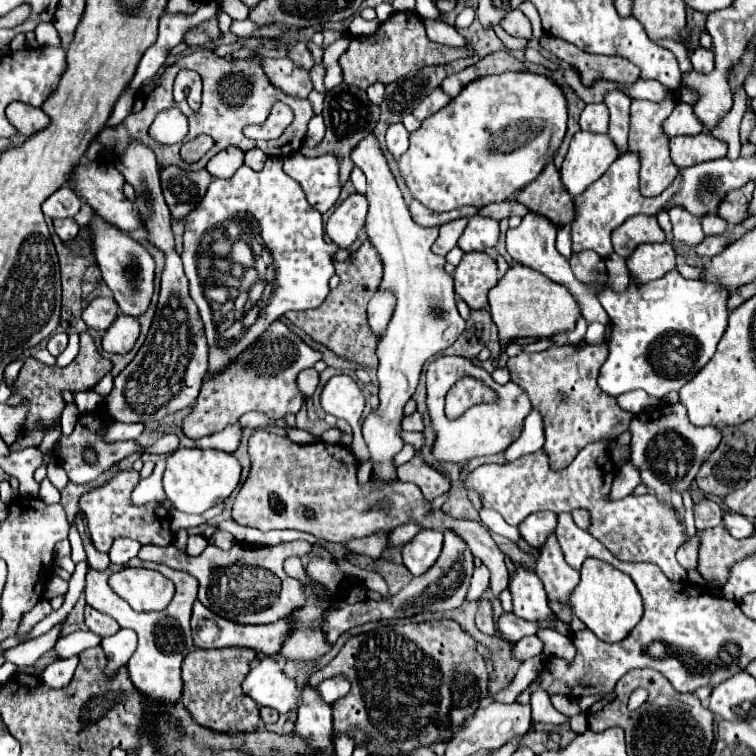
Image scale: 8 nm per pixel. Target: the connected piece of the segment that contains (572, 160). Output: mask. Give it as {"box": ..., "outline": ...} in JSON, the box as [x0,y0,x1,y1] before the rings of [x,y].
{"box":[562,132,620,196],"outline":[[[576,132],[568,154],[562,164],[562,182],[572,196],[584,192],[594,180],[598,180],[610,164],[620,156],[616,144],[608,134],[594,134],[594,132]]]}

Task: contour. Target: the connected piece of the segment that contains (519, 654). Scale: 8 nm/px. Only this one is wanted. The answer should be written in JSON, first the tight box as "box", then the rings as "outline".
{"box":[512,636,544,662],"outline":[[[526,636],[526,638],[522,638],[520,642],[514,644],[512,652],[514,652],[514,658],[518,658],[522,662],[526,658],[542,654],[542,648],[544,648],[544,644],[540,644],[538,636]]]}

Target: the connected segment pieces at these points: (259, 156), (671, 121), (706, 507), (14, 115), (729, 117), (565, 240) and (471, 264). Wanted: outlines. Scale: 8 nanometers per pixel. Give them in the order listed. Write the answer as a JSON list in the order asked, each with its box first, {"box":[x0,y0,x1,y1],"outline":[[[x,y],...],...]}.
[{"box":[246,148,268,170],"outline":[[[252,148],[252,150],[246,152],[246,166],[250,166],[252,170],[262,170],[266,158],[268,156],[260,148]]]},{"box":[664,102,704,138],"outline":[[[678,102],[674,112],[664,122],[664,132],[668,134],[668,138],[684,136],[684,134],[700,134],[702,130],[704,130],[704,124],[700,124],[700,120],[696,120],[692,106],[684,104],[684,102]]]},{"box":[696,500,722,530],"outline":[[[702,500],[696,504],[696,530],[712,528],[712,526],[722,526],[722,508],[712,502],[712,500]]]},{"box":[6,102,50,136],"outline":[[[24,102],[8,104],[6,118],[18,132],[24,132],[24,136],[32,136],[34,132],[40,132],[50,124],[50,118],[44,114],[42,108],[34,108]]]},{"box":[710,88,746,158],"outline":[[[740,88],[734,94],[734,106],[732,110],[720,120],[720,124],[710,132],[716,138],[724,140],[728,144],[728,156],[730,158],[738,158],[740,156],[740,136],[738,136],[738,128],[740,128],[740,120],[746,112],[746,92],[744,88]]]},{"box":[556,226,572,260],"outline":[[[564,226],[564,228],[558,228],[558,238],[556,238],[556,250],[566,258],[570,260],[572,256],[572,248],[570,248],[570,226]]]},{"box":[454,252,498,310],"outline":[[[486,252],[464,254],[454,272],[454,290],[470,310],[488,306],[488,290],[498,282],[496,260]]]}]

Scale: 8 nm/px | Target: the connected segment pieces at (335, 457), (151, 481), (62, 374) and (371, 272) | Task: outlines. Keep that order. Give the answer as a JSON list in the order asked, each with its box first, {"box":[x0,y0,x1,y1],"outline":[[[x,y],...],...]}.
[{"box":[232,430,508,598],"outline":[[[256,430],[248,440],[248,452],[252,458],[252,470],[232,506],[232,518],[240,526],[258,528],[262,532],[294,528],[330,542],[370,536],[372,532],[384,532],[384,528],[392,532],[406,522],[440,532],[450,530],[456,532],[468,544],[468,550],[490,570],[490,590],[494,598],[498,598],[500,592],[508,588],[508,568],[504,564],[504,554],[492,542],[490,532],[480,522],[458,520],[438,508],[432,508],[416,484],[396,480],[396,484],[372,488],[372,478],[366,484],[360,484],[356,478],[360,464],[346,446],[328,442],[298,446],[288,436]]]},{"box":[132,460,166,504],"outline":[[[158,460],[152,476],[148,476],[148,478],[144,478],[144,480],[138,482],[138,486],[132,492],[134,504],[162,502],[166,498],[164,496],[164,490],[162,490],[162,472],[164,472],[164,466],[166,466],[166,462],[164,460]]]},{"box":[8,332,112,430],"outline":[[[82,332],[80,334],[80,352],[78,356],[74,358],[74,362],[66,368],[60,368],[60,366],[46,366],[34,358],[26,358],[24,360],[24,366],[14,382],[14,394],[10,396],[8,404],[10,406],[18,406],[20,402],[28,402],[28,414],[26,414],[26,420],[24,420],[24,426],[22,430],[32,430],[36,428],[38,424],[44,426],[44,430],[50,430],[58,420],[60,420],[60,414],[66,406],[64,398],[62,398],[62,392],[64,390],[70,390],[70,392],[88,392],[92,390],[108,372],[112,370],[112,362],[108,358],[104,358],[98,350],[96,350],[96,344],[94,344],[94,338],[88,334],[88,332]]]},{"box":[286,239,382,366],"outline":[[[368,239],[365,240],[350,256],[348,270],[336,270],[336,274],[340,276],[340,286],[330,290],[326,300],[316,310],[288,312],[286,318],[294,326],[302,328],[316,342],[330,348],[334,354],[358,362],[362,366],[376,366],[376,344],[380,342],[380,338],[372,336],[366,318],[366,304],[372,298],[372,294],[378,290],[380,276],[382,276],[382,264],[380,264],[380,256],[376,256],[376,248]]]}]

